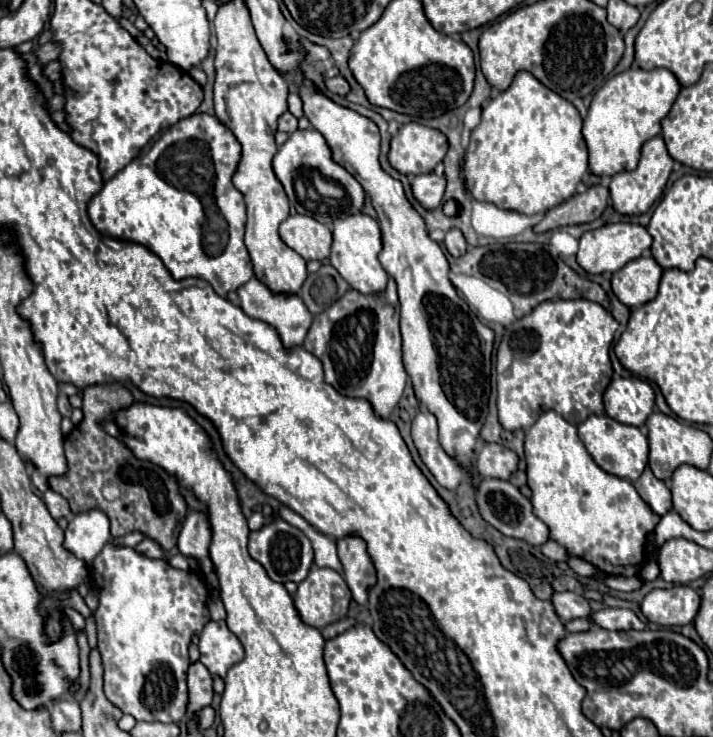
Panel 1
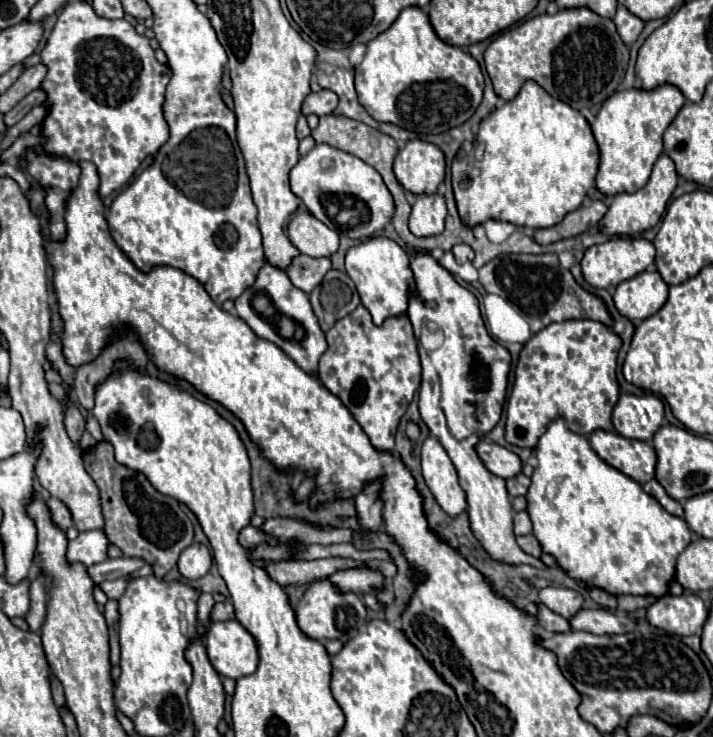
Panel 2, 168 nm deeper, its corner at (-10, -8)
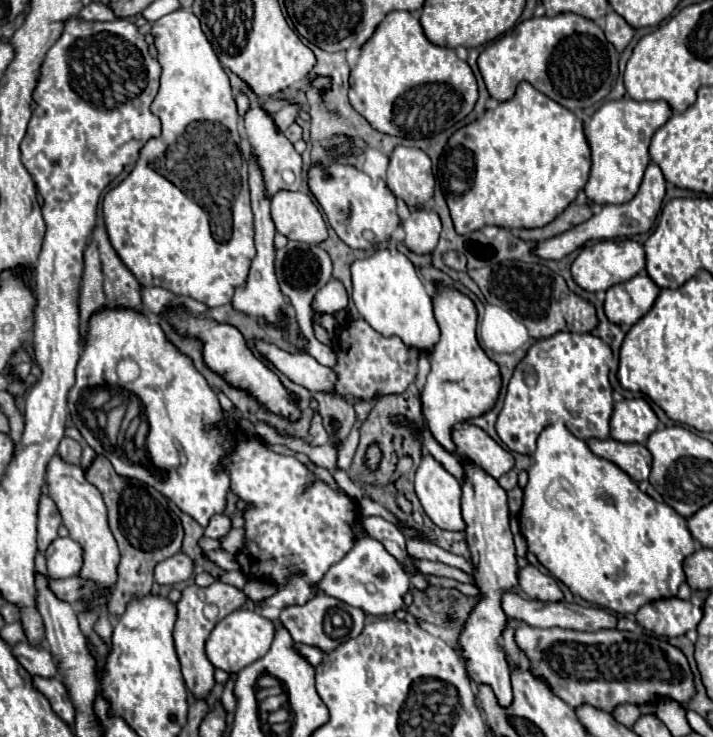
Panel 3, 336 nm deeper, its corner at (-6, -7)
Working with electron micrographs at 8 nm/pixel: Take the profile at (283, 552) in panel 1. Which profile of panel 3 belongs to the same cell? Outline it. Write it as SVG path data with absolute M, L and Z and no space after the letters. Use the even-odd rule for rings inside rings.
M215 516L215 518L211 518L211 526L205 528L205 536L221 540L221 538L225 538L229 534L229 530L231 530L229 516Z

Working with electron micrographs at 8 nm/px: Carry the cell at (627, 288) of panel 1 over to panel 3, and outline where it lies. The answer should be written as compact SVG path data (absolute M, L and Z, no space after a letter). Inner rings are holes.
M637 274L635 278L615 284L607 290L605 314L613 324L629 330L651 310L657 296L659 286L647 274Z

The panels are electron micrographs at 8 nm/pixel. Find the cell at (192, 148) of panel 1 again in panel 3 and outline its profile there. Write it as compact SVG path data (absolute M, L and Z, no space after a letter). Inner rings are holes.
M175 10L153 22L151 34L155 36L155 46L159 50L157 60L163 68L161 88L151 104L151 112L159 116L163 130L159 138L143 146L131 174L107 192L103 200L103 220L111 246L143 286L161 286L177 296L189 296L217 308L231 302L235 288L245 286L251 258L255 256L247 184L249 162L239 148L239 114L229 78L195 14Z

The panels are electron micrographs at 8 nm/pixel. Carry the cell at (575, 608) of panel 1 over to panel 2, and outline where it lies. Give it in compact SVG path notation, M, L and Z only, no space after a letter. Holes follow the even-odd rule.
M549 585L541 589L539 601L547 605L553 613L563 615L565 619L573 617L583 607L583 597L577 591L567 589L567 587L557 587L557 585Z

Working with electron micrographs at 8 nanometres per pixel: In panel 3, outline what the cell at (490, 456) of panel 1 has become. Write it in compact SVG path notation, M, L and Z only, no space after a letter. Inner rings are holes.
M473 424L455 428L453 442L457 446L457 452L463 458L467 458L467 460L471 458L477 466L481 466L493 478L503 476L515 464L511 452L501 448L491 436L487 436L483 430L479 430Z

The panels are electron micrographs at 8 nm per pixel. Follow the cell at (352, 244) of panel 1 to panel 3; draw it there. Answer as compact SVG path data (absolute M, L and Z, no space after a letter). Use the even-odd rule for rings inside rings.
M387 248L375 250L369 258L355 260L351 264L353 292L357 312L367 320L367 324L383 336L399 336L407 346L417 350L431 350L439 340L439 326L433 318L431 296L421 284L413 262L401 254Z

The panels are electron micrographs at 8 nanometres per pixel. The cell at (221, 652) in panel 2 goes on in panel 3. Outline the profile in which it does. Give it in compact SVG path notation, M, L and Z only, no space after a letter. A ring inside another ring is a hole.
M235 610L229 616L225 616L221 622L217 622L217 626L213 628L211 636L205 642L205 652L207 652L209 662L215 668L219 668L215 672L217 684L227 684L229 674L237 674L241 668L253 664L263 654L267 654L273 642L273 632L275 632L273 622L251 610Z

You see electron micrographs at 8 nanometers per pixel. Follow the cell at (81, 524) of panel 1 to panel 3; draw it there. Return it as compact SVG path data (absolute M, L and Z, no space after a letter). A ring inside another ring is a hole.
M57 538L45 552L51 578L69 578L83 566L83 548L71 538Z

